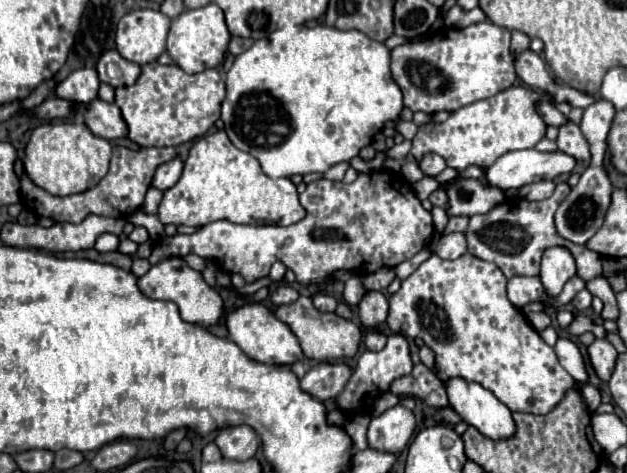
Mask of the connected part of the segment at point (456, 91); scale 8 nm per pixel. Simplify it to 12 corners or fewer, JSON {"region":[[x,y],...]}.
{"region":[[493,22],[393,48],[413,112],[455,112],[517,80]]}

